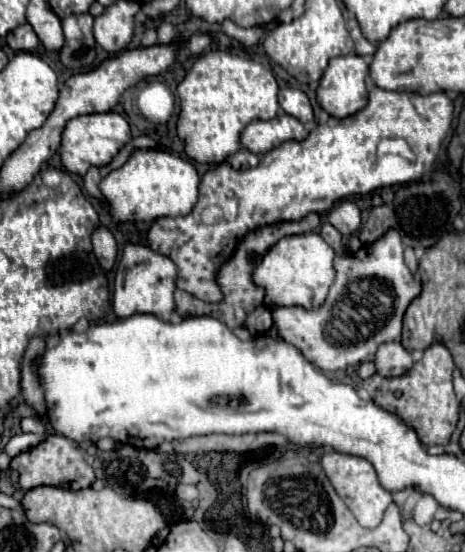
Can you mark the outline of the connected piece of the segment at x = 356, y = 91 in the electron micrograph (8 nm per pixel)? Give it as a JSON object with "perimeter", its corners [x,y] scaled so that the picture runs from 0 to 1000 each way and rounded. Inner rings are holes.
{"perimeter":[[[768,96],[708,111],[682,161],[690,194],[716,212],[751,212],[789,190],[794,114]]]}

